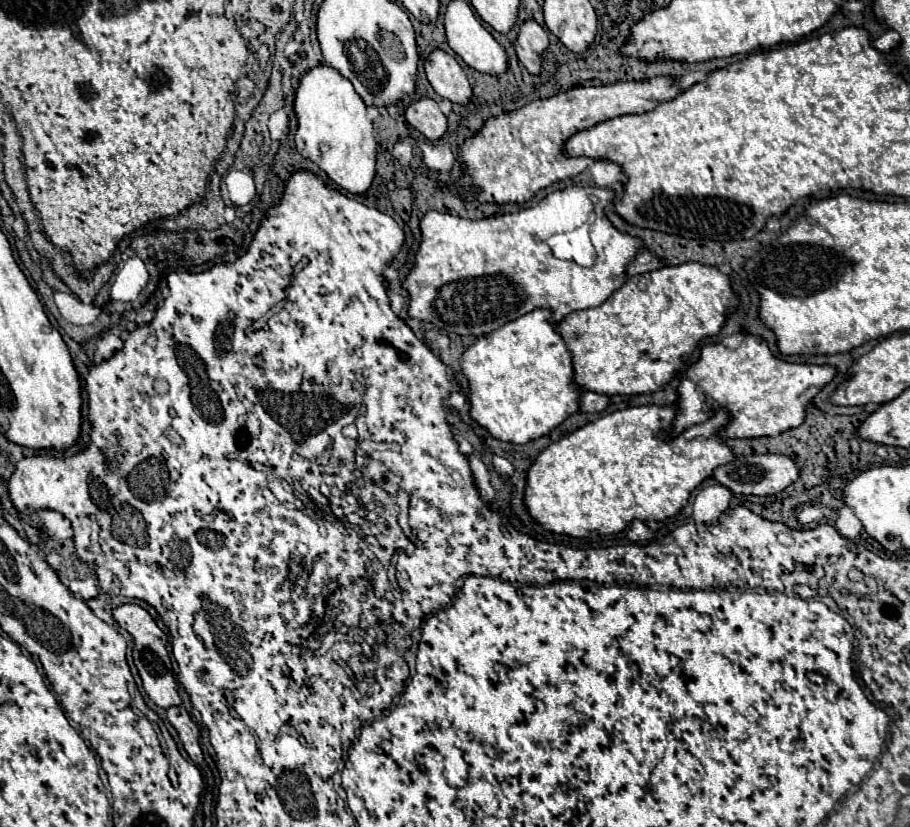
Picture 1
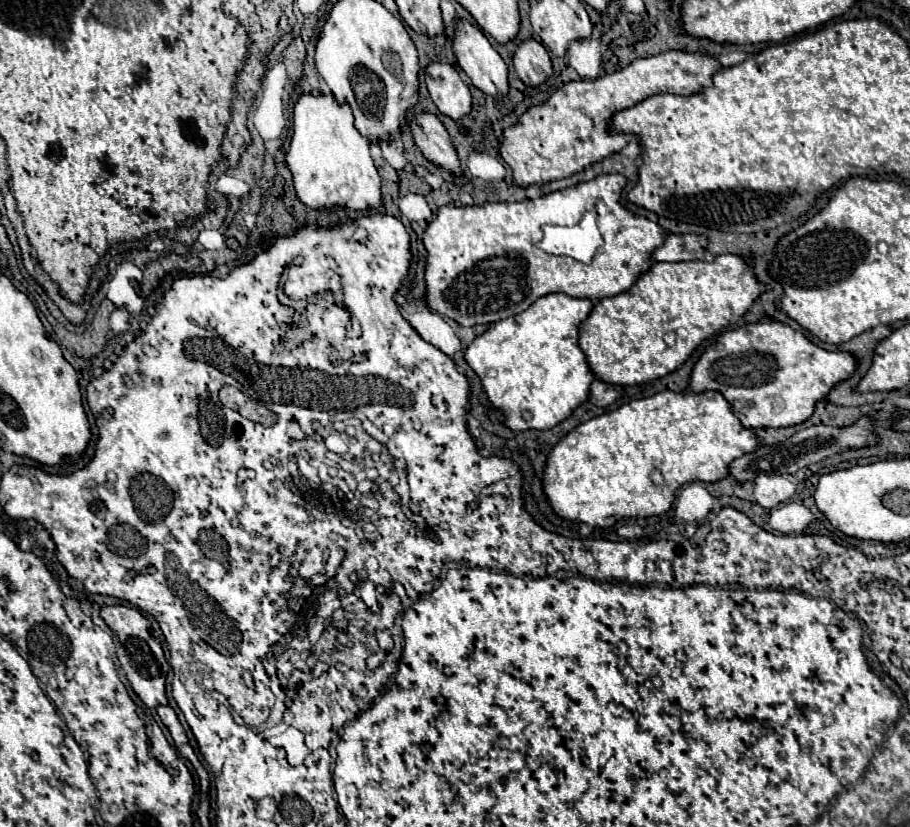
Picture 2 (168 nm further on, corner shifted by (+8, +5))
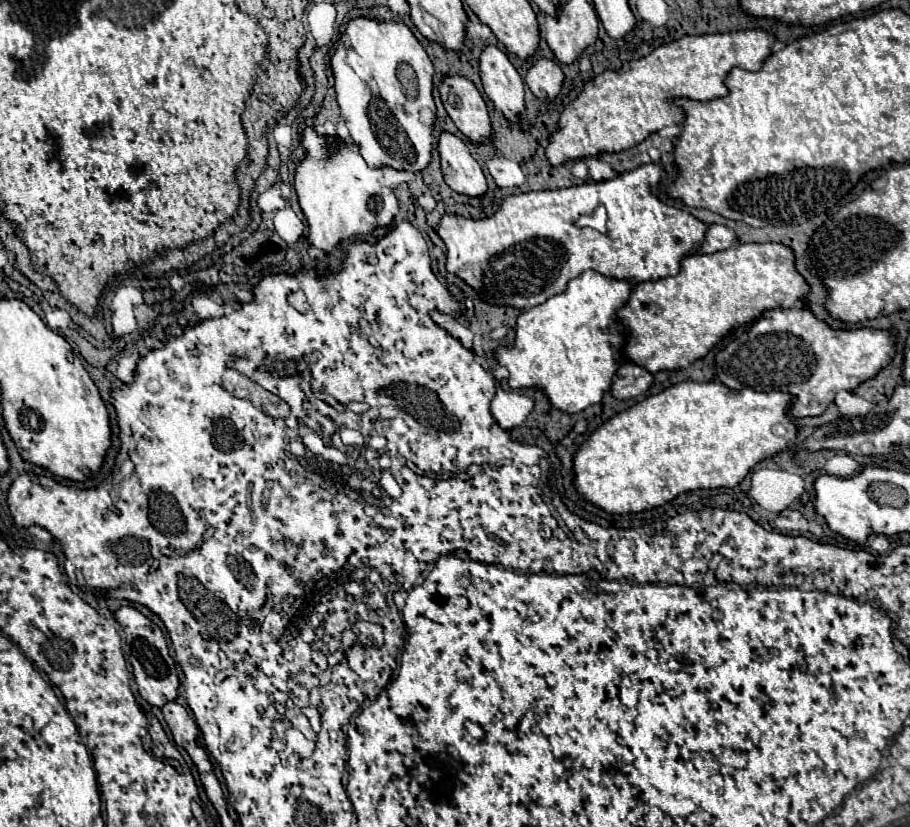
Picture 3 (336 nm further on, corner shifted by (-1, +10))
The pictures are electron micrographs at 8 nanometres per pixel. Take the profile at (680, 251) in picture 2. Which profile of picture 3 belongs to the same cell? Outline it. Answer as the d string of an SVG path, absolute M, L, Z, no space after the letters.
M710 226L706 232L706 242L698 248L698 254L712 254L718 250L726 250L730 246L738 244L738 236L732 228L726 226Z

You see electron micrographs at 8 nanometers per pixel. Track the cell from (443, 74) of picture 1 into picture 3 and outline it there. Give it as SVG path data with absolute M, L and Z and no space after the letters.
M446 76L440 84L440 96L452 122L472 144L490 142L492 124L486 102L468 78Z

